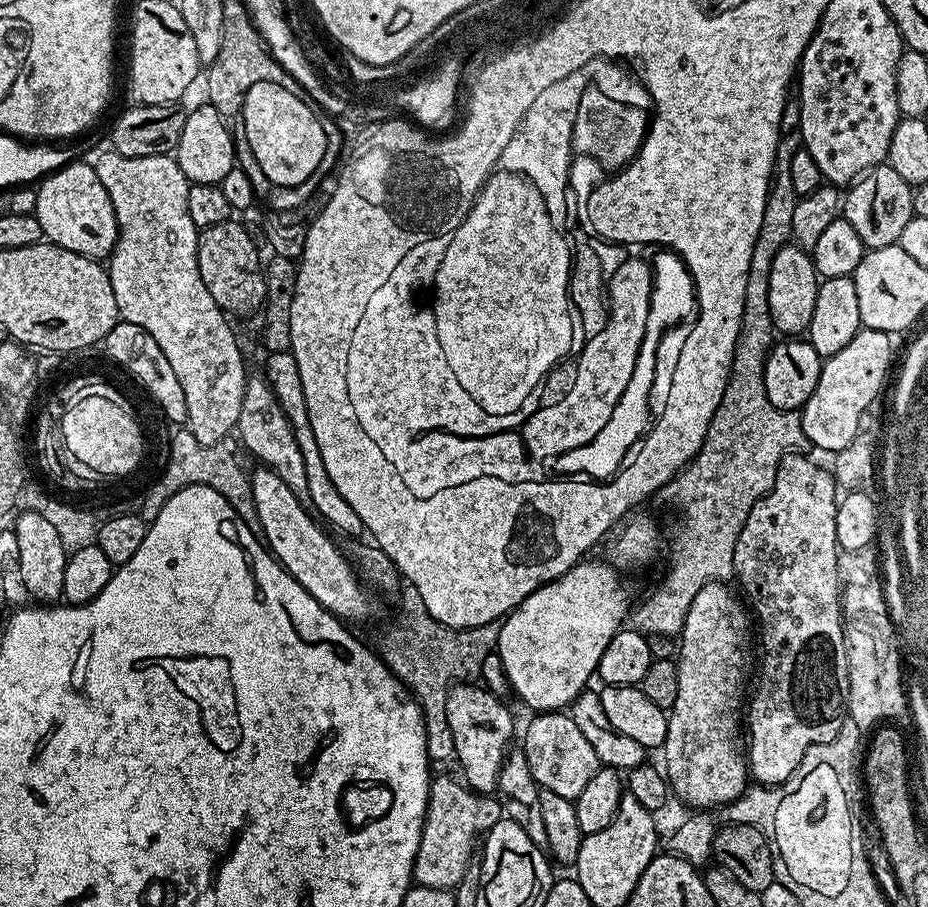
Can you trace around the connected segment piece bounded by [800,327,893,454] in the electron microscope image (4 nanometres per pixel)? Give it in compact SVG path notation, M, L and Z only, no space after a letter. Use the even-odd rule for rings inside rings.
M861 327L838 354L821 363L818 386L800 412L800 425L813 449L821 448L835 454L854 442L865 423L868 407L875 402L888 376L888 367L892 364L892 340L893 337L882 330Z

